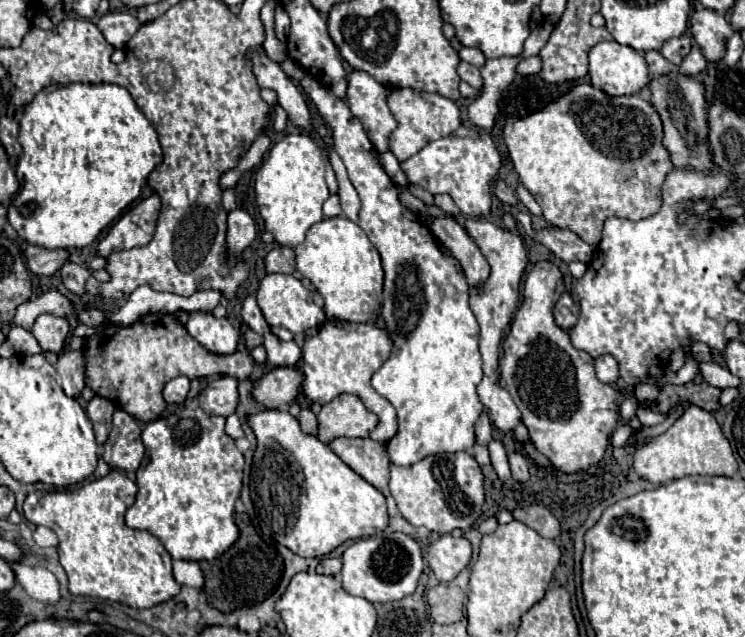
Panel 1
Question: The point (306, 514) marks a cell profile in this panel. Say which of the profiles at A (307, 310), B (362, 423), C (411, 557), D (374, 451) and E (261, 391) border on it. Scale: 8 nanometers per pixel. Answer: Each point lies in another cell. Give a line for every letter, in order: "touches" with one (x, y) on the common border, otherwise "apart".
A: apart
B: touches (321, 441)
C: touches (369, 535)
D: touches (355, 471)
E: touches (275, 408)

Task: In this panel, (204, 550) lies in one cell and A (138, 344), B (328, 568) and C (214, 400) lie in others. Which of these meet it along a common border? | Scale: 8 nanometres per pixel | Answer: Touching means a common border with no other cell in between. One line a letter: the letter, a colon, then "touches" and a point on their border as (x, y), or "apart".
A: touches (151, 420)
B: apart
C: touches (207, 412)

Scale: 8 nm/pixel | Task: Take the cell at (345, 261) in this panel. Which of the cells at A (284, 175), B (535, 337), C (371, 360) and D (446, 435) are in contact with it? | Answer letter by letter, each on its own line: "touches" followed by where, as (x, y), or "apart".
A: touches (307, 231)
B: apart
C: touches (350, 321)
D: touches (381, 261)

